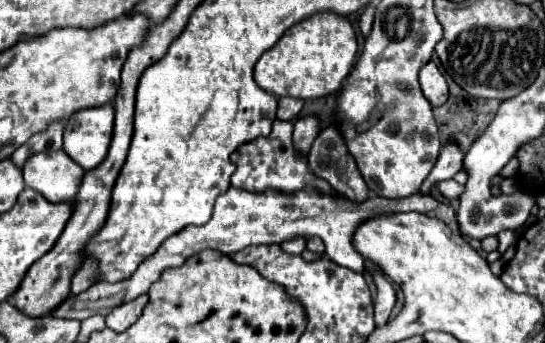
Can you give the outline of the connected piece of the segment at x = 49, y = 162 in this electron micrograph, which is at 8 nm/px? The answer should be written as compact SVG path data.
M63 150L51 154L35 154L23 166L25 184L49 202L71 202L83 182L83 168L73 162Z

